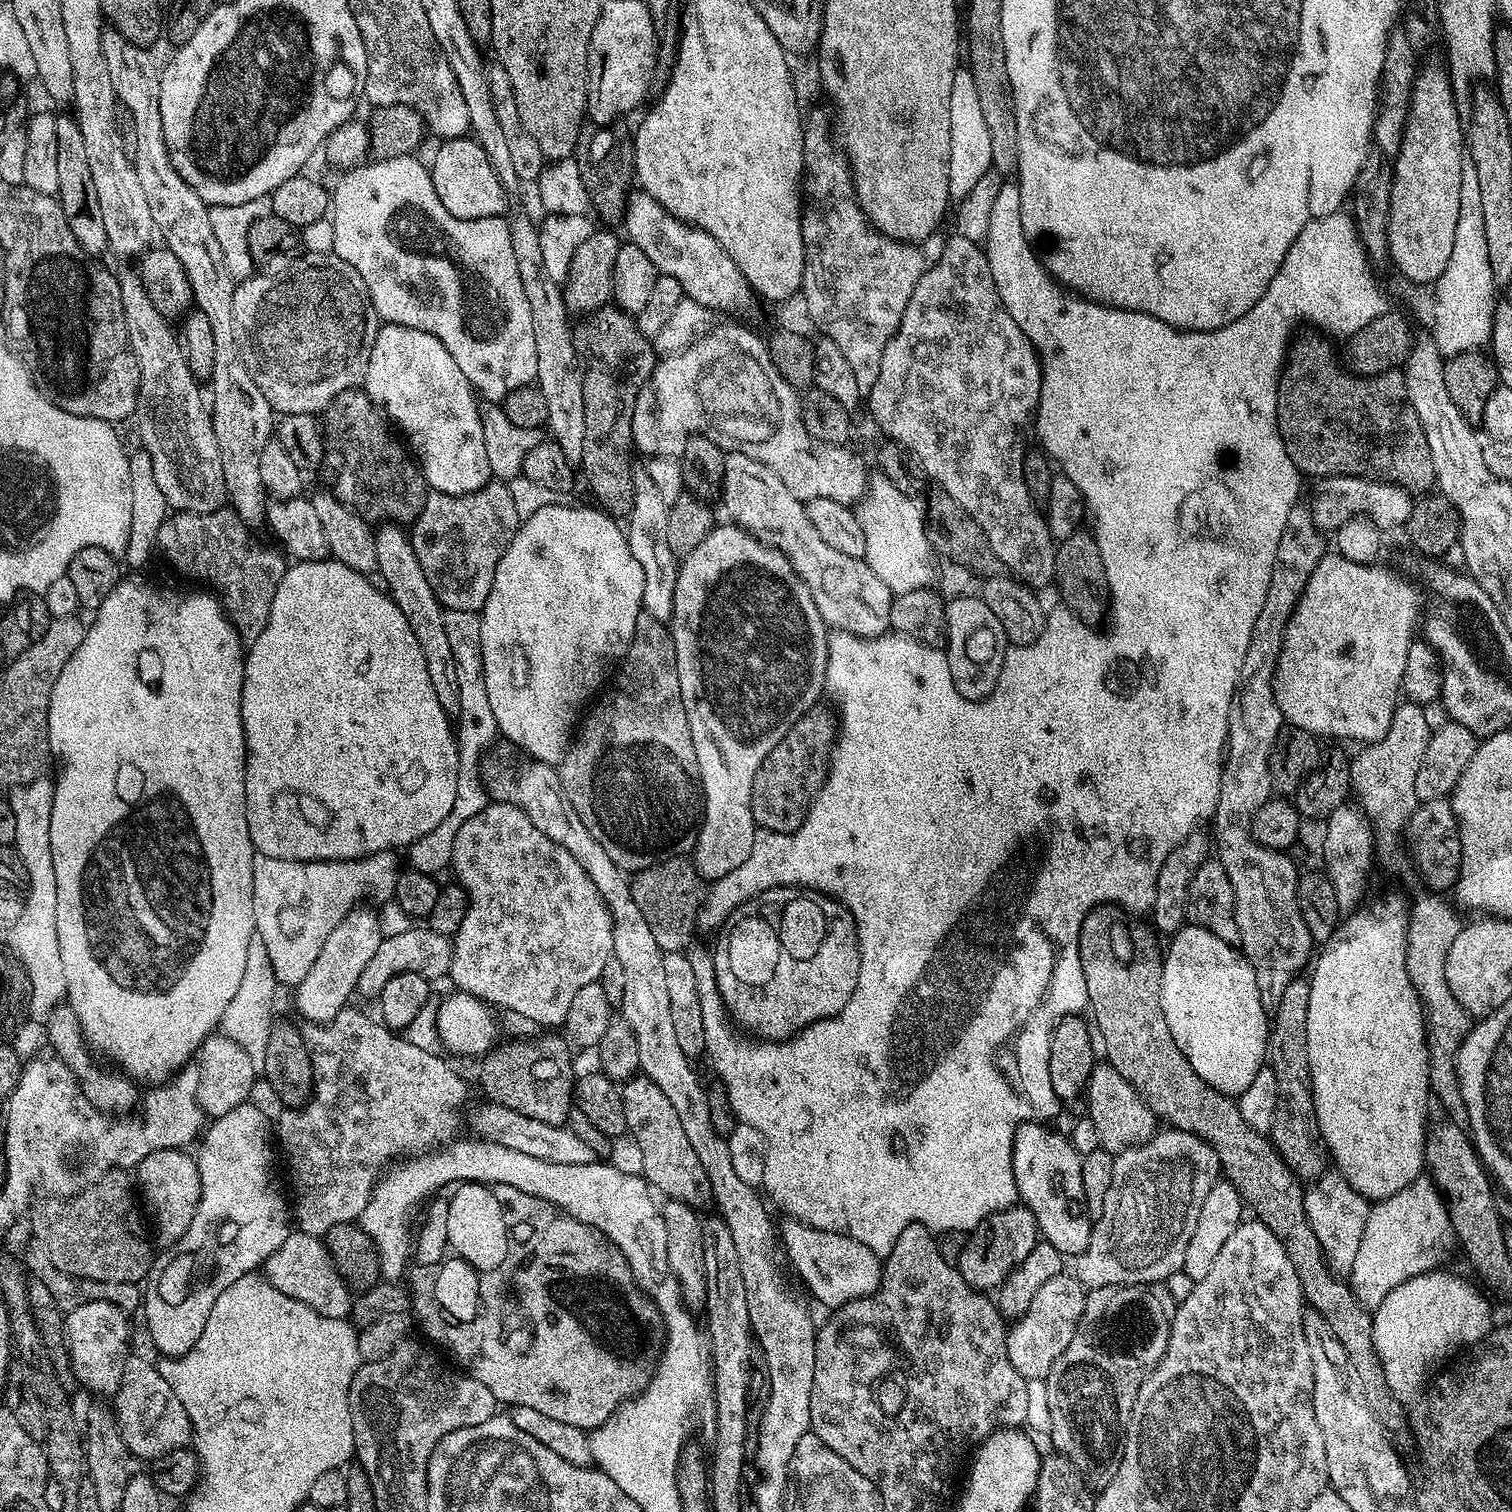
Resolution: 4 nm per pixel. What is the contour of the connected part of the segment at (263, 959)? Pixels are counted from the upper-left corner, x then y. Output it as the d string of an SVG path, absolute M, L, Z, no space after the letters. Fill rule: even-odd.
M253 934L250 938L250 946L246 946L246 971L242 973L242 983L234 994L230 1006L226 1006L226 1014L222 1014L219 1031L229 1036L254 1062L257 1070L263 1069L266 1058L266 1042L270 1042L270 1030L274 1023L272 1016L272 1003L276 1000L278 985L274 966L270 966L270 954L266 954L266 942Z

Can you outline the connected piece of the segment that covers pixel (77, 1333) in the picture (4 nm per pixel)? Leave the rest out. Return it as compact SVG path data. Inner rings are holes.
M86 1302L77 1308L67 1309L64 1325L75 1383L100 1396L115 1397L122 1386L124 1361L130 1355L128 1339L132 1336L132 1328L128 1320L129 1313L110 1302Z

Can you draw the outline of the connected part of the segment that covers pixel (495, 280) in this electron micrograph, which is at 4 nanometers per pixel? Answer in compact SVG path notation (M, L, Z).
M415 155L386 158L365 162L358 168L343 173L344 176L330 192L330 221L332 220L331 251L338 258L350 262L358 274L362 274L362 282L366 282L366 290L370 290L370 298L374 302L374 310L385 324L401 324L414 330L424 330L432 334L450 350L450 358L458 362L458 370L466 374L473 389L485 401L500 402L510 390L529 387L538 374L538 353L534 350L534 321L530 319L530 302L526 302L526 290L522 290L522 278L518 274L518 258L514 258L514 246L510 246L510 230L508 220L504 216L491 216L477 220L454 218L442 202L438 202L438 194L434 194L434 182L427 163L416 160Z

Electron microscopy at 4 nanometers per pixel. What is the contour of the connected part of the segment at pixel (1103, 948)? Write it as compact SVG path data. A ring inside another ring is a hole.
M1097 906L1086 914L1080 927L1080 961L1082 974L1086 978L1088 1008L1090 1013L1092 1012L1091 1019L1094 1021L1099 1043L1100 1040L1104 1043L1104 1052L1108 1055L1105 1056L1107 1063L1112 1064L1114 1070L1118 1070L1118 1074L1122 1074L1122 1078L1126 1078L1126 1082L1134 1086L1134 1090L1138 1090L1146 1106L1154 1110L1157 1121L1164 1123L1165 1120L1168 1128L1177 1128L1202 1138L1211 1146L1214 1154L1218 1154L1223 1179L1229 1180L1234 1190L1238 1190L1251 1215L1261 1220L1270 1230L1274 1230L1274 1238L1282 1242L1286 1256L1290 1258L1298 1274L1298 1282L1304 1291L1307 1307L1326 1320L1326 1326L1330 1326L1334 1338L1338 1338L1342 1350L1346 1350L1350 1366L1354 1366L1354 1374L1358 1374L1358 1382L1362 1382L1366 1402L1370 1402L1384 1431L1389 1434L1407 1433L1409 1426L1405 1405L1388 1393L1382 1364L1374 1350L1372 1312L1362 1307L1351 1287L1328 1268L1322 1254L1322 1246L1318 1246L1318 1238L1315 1237L1314 1230L1310 1230L1310 1222L1306 1218L1305 1189L1300 1177L1292 1173L1290 1166L1286 1166L1271 1139L1265 1133L1254 1130L1254 1126L1248 1125L1246 1118L1242 1118L1242 1110L1233 1097L1214 1090L1209 1084L1202 1082L1198 1074L1194 1074L1194 1066L1186 1062L1182 1050L1178 1050L1174 1038L1170 1038L1170 1026L1166 1026L1166 1018L1162 1014L1160 991L1164 962L1161 945L1160 948L1156 945L1157 933L1147 923L1131 924L1123 918L1128 919L1122 915L1121 909L1115 906Z

